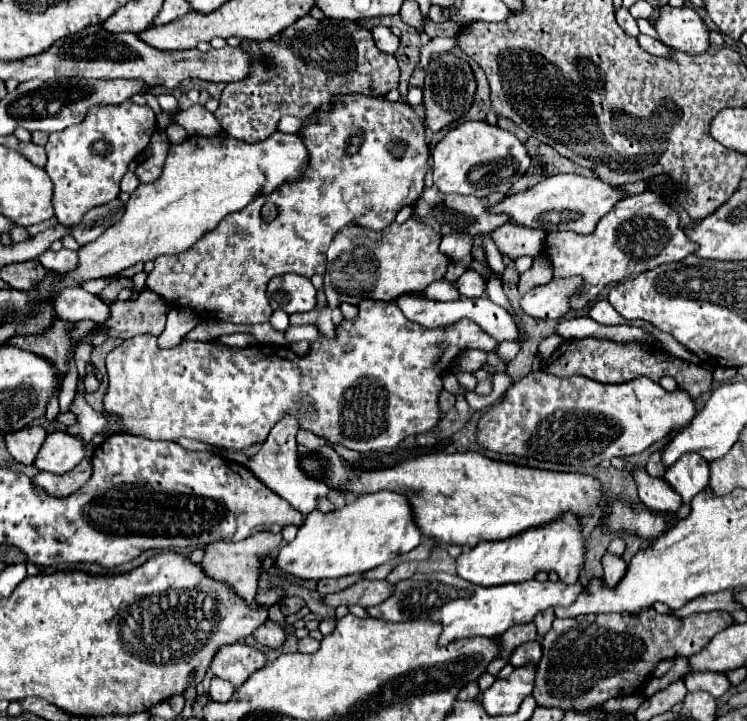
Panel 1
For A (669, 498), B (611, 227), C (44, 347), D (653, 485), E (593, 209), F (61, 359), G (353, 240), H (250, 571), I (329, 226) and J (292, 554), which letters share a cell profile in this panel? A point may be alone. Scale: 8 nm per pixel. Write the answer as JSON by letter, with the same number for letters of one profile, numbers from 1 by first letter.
{"A":1,"B":2,"C":3,"D":1,"E":4,"F":3,"G":5,"H":6,"I":7,"J":8}

